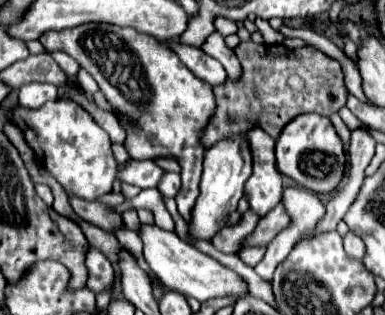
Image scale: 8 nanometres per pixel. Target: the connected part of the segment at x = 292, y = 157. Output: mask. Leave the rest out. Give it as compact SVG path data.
M302 114L288 122L276 140L276 166L284 176L312 192L332 192L344 176L346 156L330 118L320 114Z

